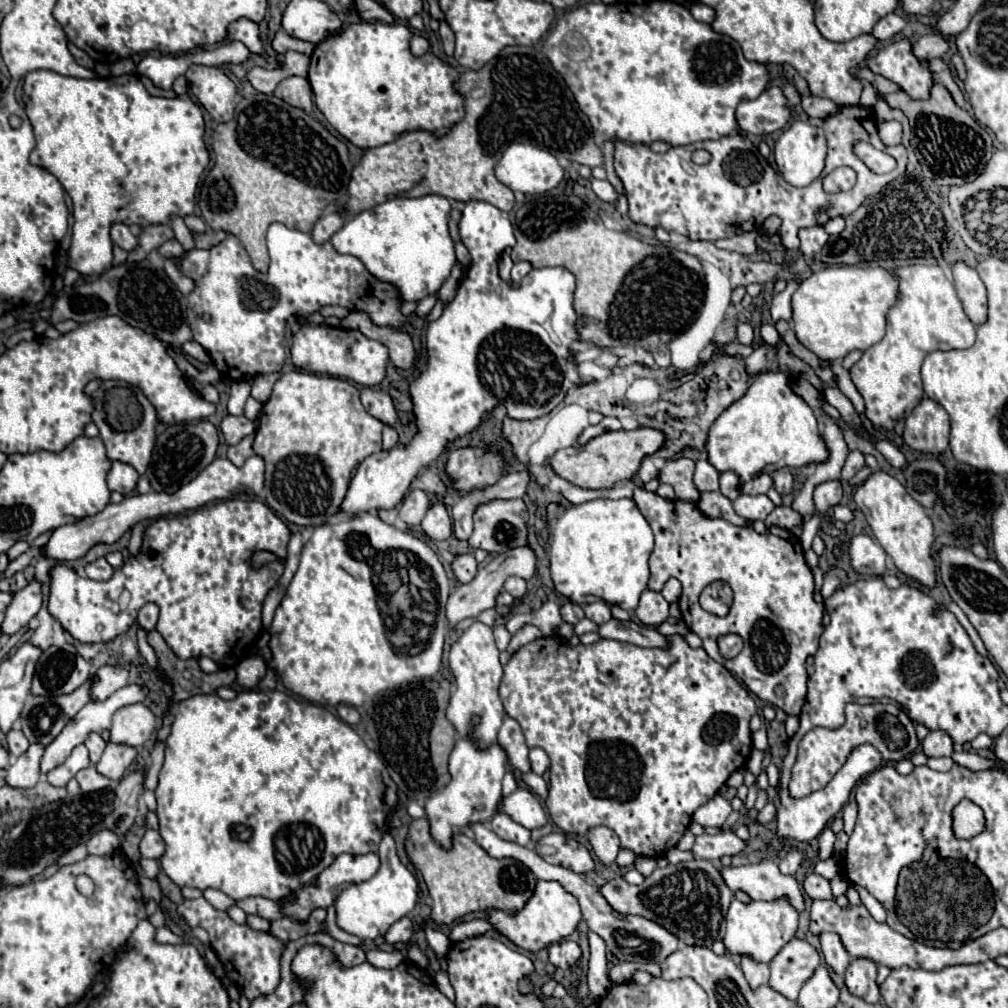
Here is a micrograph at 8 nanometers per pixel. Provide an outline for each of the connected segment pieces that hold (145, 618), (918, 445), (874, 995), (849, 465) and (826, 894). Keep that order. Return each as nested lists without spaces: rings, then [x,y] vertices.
[[[147,603],[139,609],[139,615],[137,615],[137,623],[145,629],[145,631],[151,631],[155,629],[155,623],[157,623],[157,615],[159,615],[159,607],[155,603]]]
[[[925,397],[905,419],[903,441],[923,453],[943,453],[949,447],[949,415],[933,399]]]
[[[855,959],[845,973],[845,987],[851,995],[861,997],[867,1003],[879,1003],[879,987],[875,983],[877,965],[869,959]]]
[[[851,451],[845,459],[845,465],[843,465],[843,471],[841,471],[841,481],[849,481],[861,467],[863,467],[863,453]]]
[[[807,873],[805,881],[803,881],[803,889],[811,899],[833,899],[829,881],[817,873]]]

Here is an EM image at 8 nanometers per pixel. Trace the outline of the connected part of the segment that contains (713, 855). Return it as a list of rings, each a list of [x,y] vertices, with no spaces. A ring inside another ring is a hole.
[[[733,831],[729,833],[717,833],[717,835],[699,835],[695,839],[695,845],[693,845],[693,853],[699,857],[699,859],[707,859],[707,861],[717,861],[721,859],[723,855],[737,855],[741,853],[745,847],[745,841],[739,839]]]

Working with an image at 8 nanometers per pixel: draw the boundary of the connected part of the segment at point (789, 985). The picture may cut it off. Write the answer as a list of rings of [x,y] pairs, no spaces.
[[[791,939],[769,963],[769,987],[787,999],[797,999],[803,983],[819,965],[819,953],[801,939]]]

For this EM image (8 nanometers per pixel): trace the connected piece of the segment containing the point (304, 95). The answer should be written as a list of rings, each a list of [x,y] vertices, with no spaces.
[[[287,77],[277,85],[275,95],[283,101],[287,101],[289,105],[303,109],[305,113],[313,111],[313,95],[311,95],[311,85],[307,83],[305,77]]]

